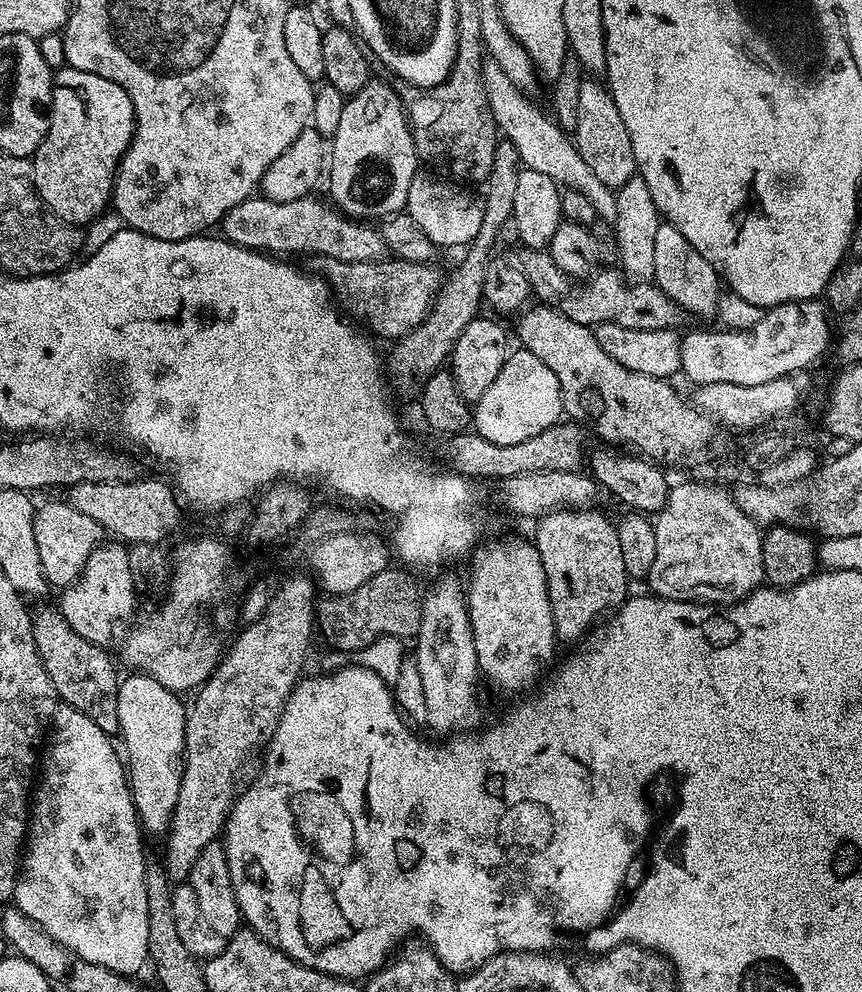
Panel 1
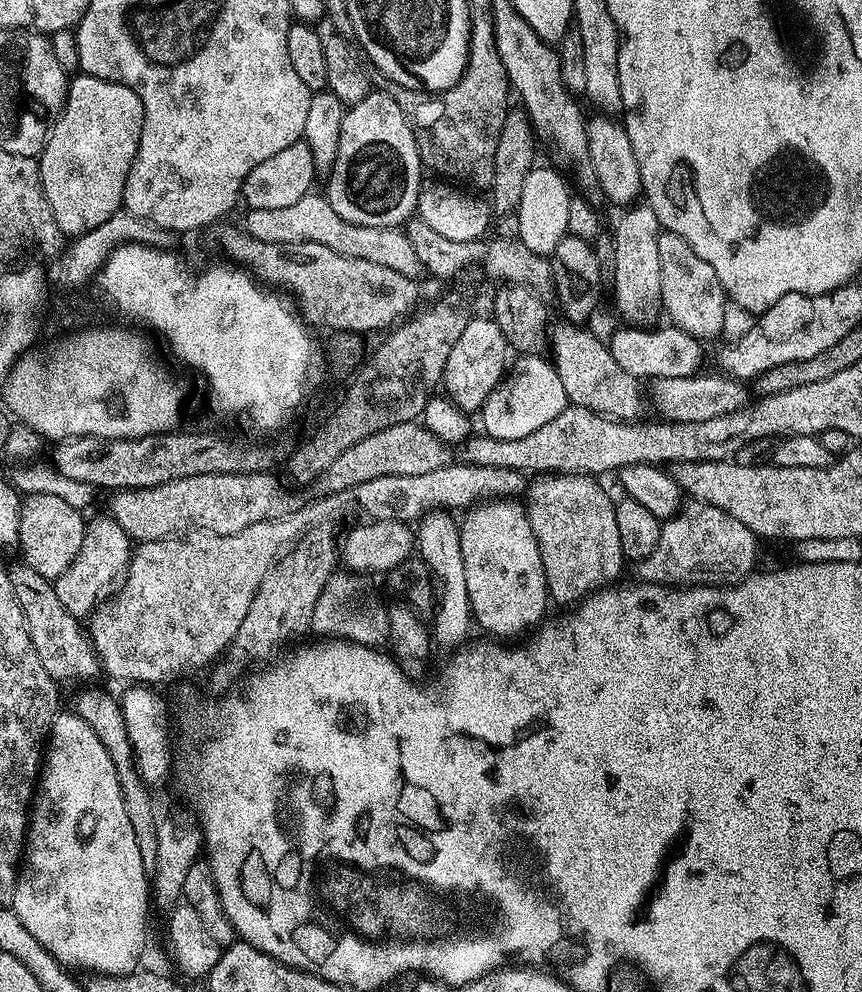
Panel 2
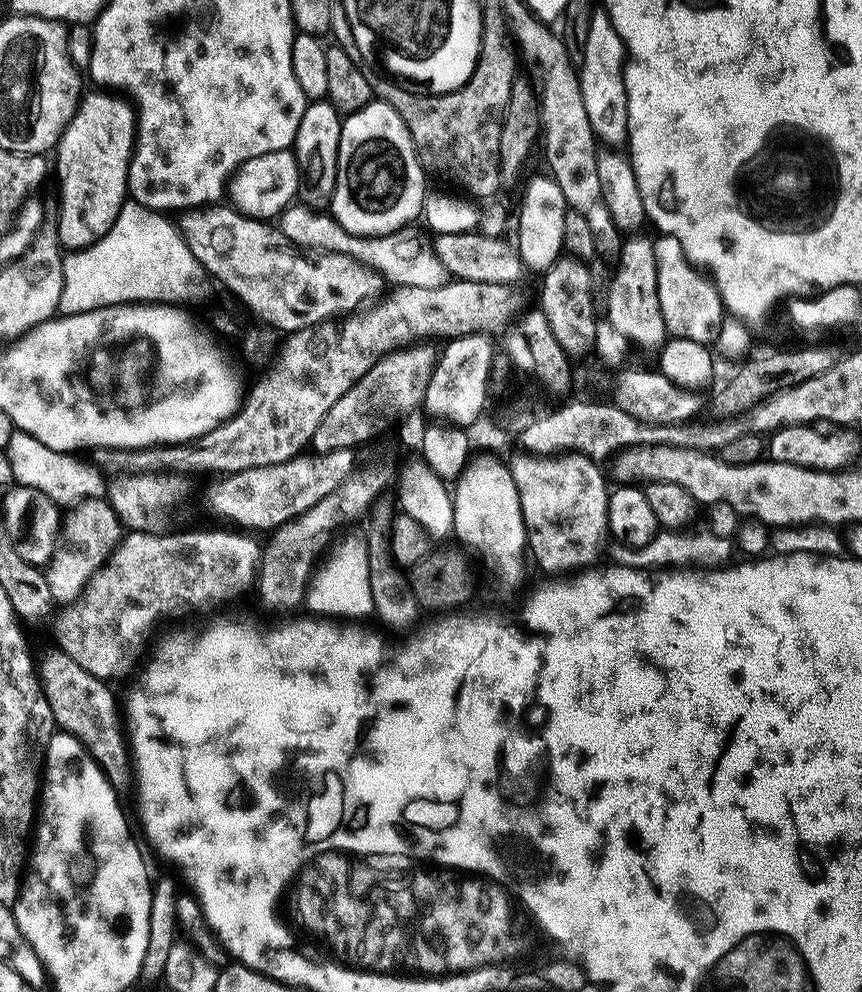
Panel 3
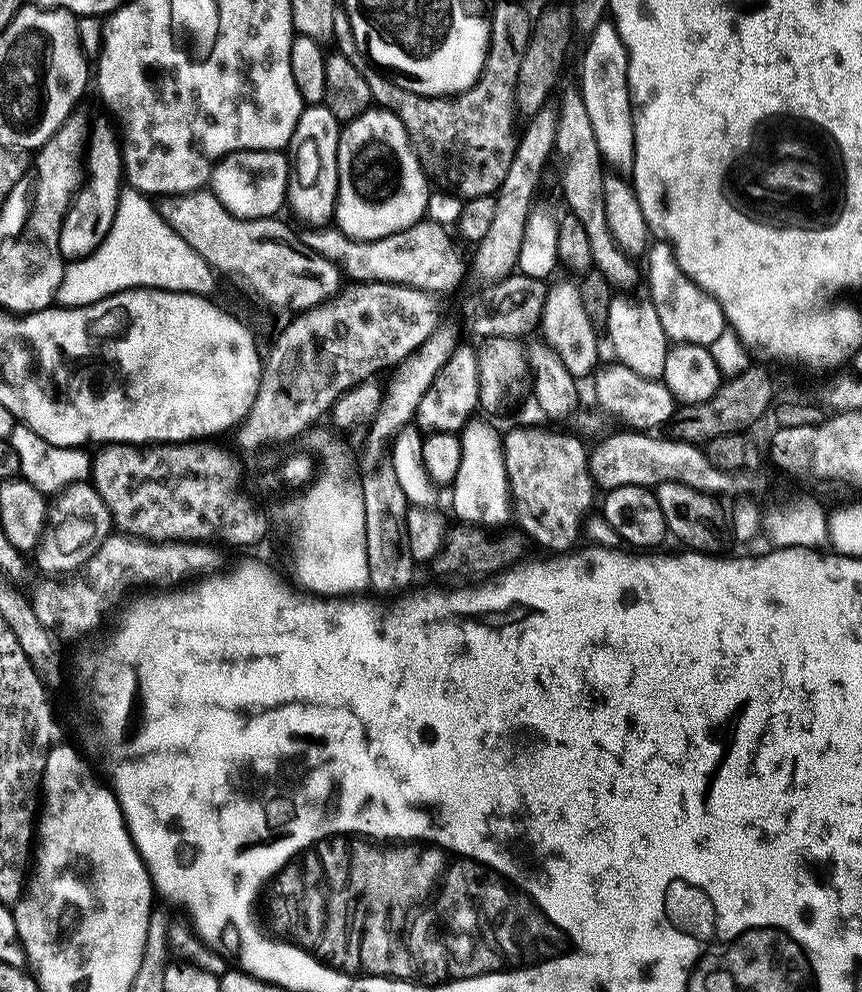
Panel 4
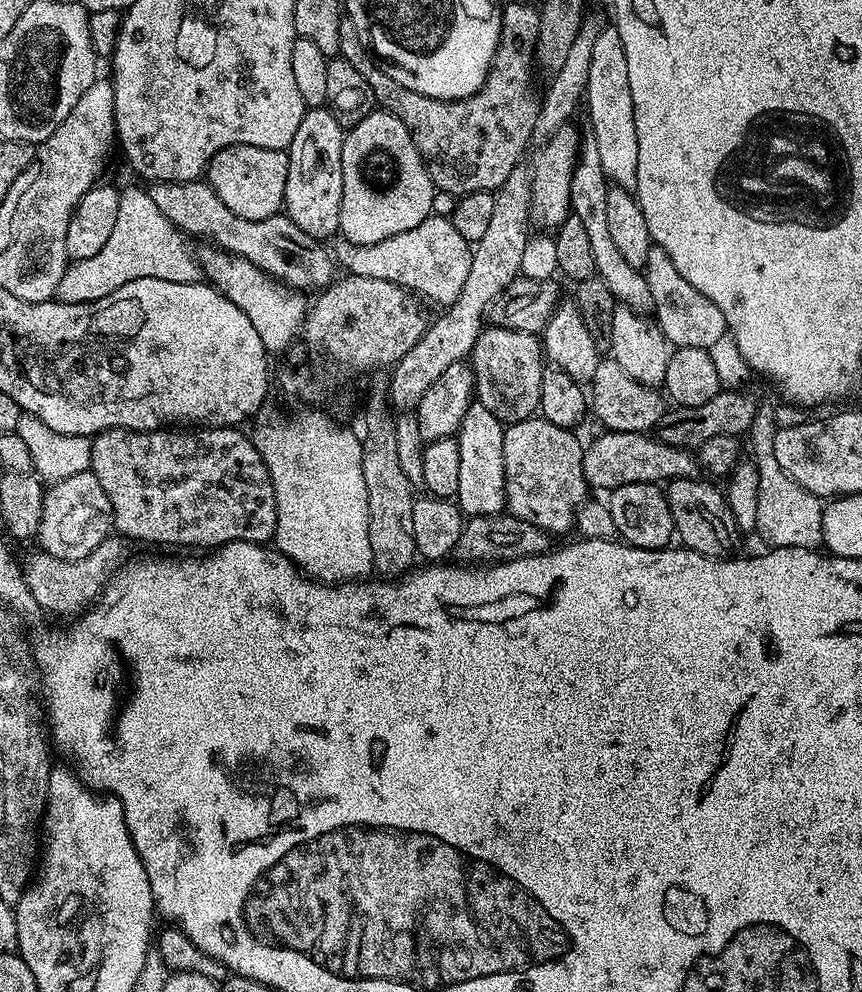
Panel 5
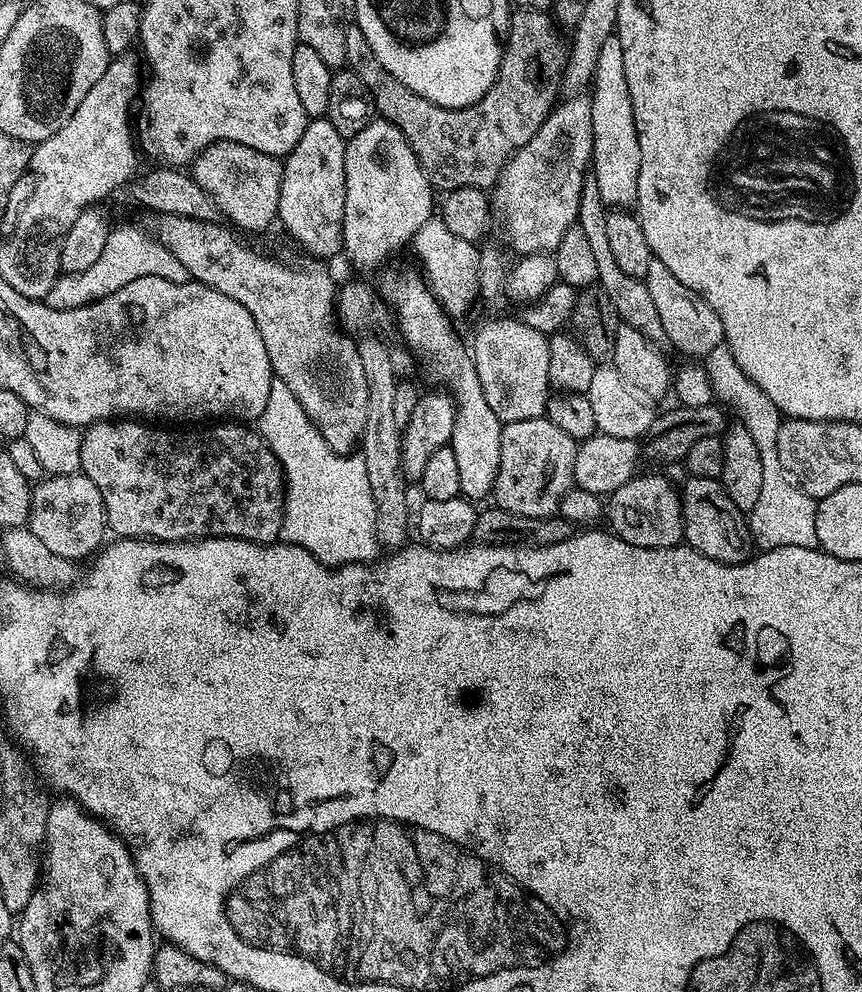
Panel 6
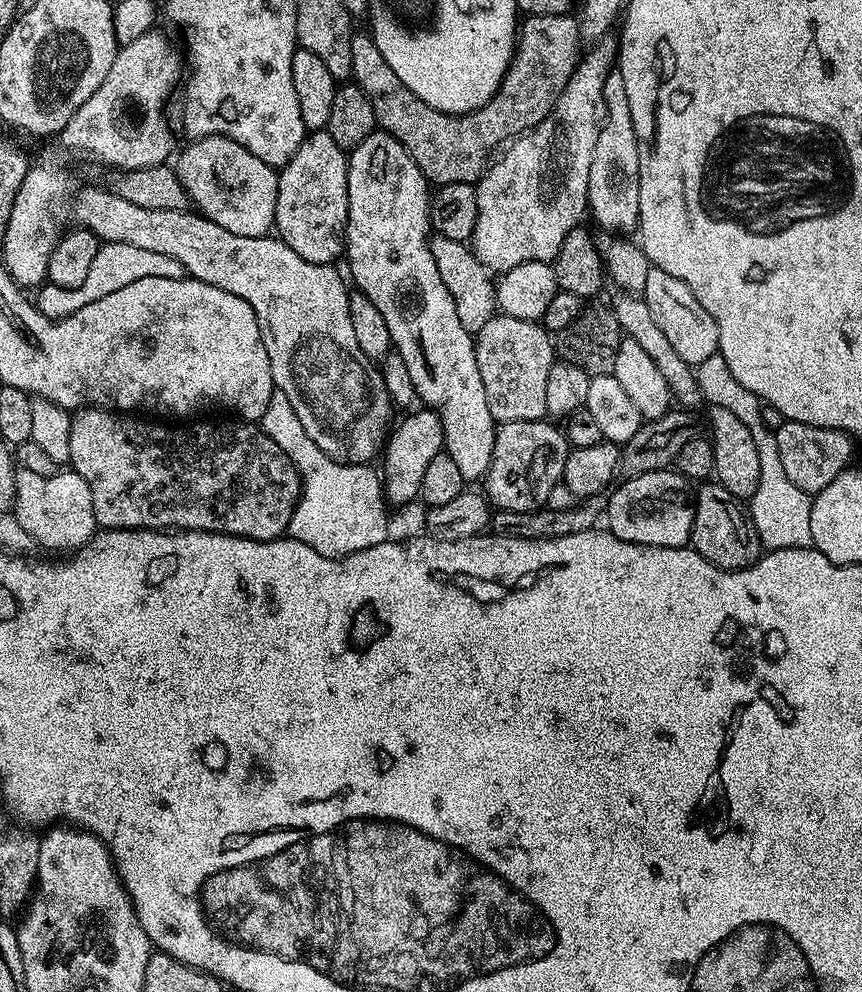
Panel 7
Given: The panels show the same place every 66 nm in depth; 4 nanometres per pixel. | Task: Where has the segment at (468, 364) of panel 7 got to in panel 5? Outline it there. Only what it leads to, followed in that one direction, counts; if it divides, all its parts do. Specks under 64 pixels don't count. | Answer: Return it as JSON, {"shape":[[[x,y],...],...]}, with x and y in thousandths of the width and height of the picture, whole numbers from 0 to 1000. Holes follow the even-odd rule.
{"shape":[[[437,111],[403,130],[397,143],[397,212],[394,234],[405,246],[437,246],[450,238],[466,236],[502,217],[503,186],[471,127],[451,113]],[[549,405],[541,413],[538,424],[531,436],[534,445],[534,467],[531,494],[527,501],[539,521],[573,520],[586,515],[585,507],[585,445],[586,428],[555,405]]]}

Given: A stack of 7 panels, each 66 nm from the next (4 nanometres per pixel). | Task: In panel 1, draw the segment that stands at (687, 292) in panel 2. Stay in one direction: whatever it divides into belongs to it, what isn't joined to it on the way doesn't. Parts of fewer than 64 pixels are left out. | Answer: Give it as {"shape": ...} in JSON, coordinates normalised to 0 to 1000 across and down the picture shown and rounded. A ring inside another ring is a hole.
{"shape":[[[767,224],[763,236],[759,236],[759,285],[804,320],[825,320],[838,297],[836,279],[826,271],[824,264],[819,264],[819,260],[796,244],[794,237],[774,224]]]}

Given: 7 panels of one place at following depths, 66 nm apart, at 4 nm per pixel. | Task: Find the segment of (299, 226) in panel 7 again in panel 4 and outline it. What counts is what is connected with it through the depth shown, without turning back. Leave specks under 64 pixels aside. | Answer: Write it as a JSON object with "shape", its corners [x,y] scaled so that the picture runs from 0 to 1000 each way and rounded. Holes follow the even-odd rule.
{"shape":[[[363,105],[354,108],[353,114],[346,119],[346,127],[339,136],[342,142],[343,161],[341,157],[341,180],[334,186],[333,205],[362,228],[376,228],[389,219],[390,197],[392,196],[392,143],[394,142],[396,122],[383,115],[375,105]]]}

